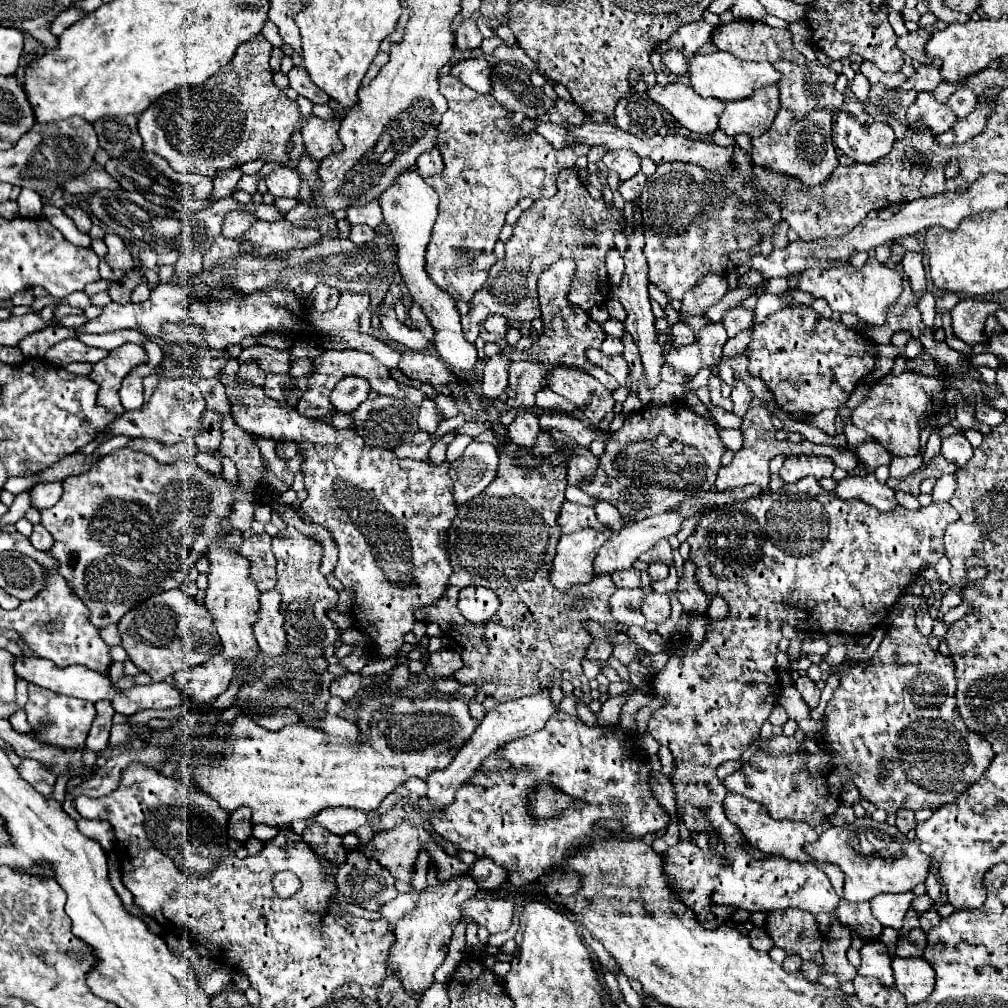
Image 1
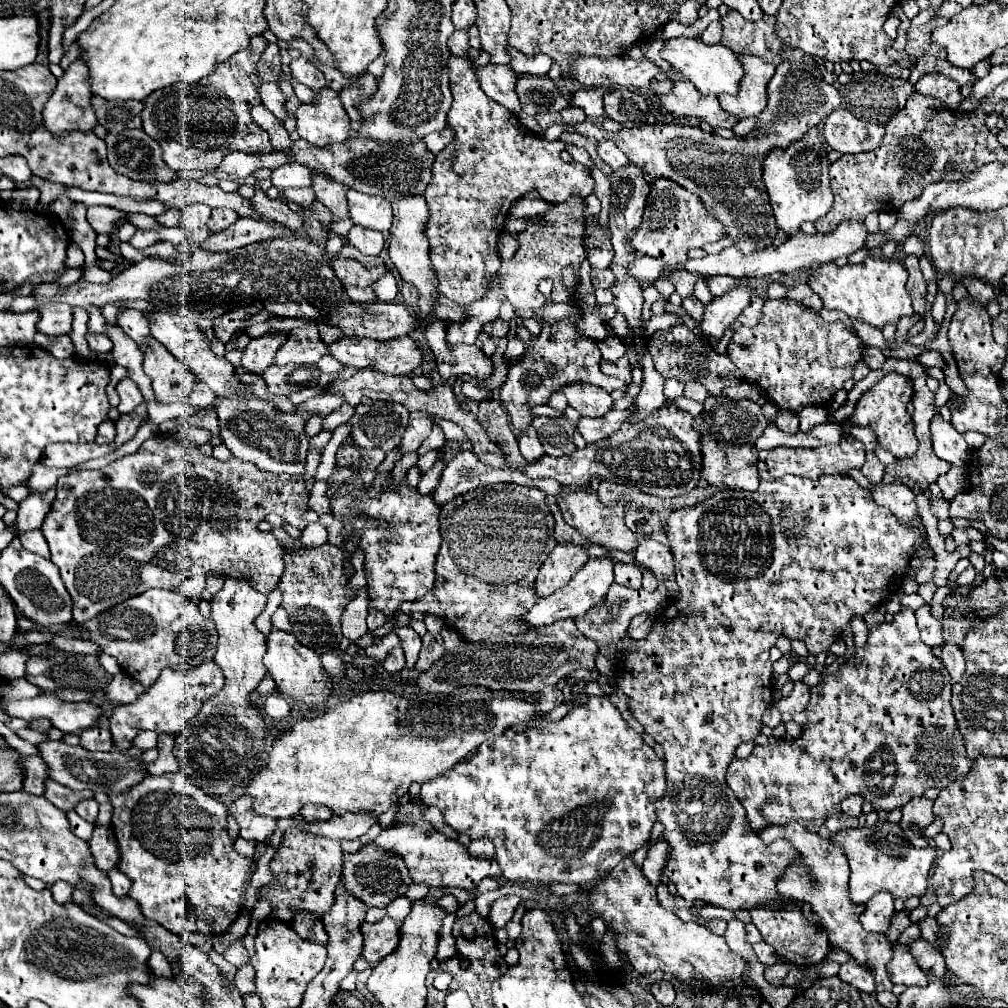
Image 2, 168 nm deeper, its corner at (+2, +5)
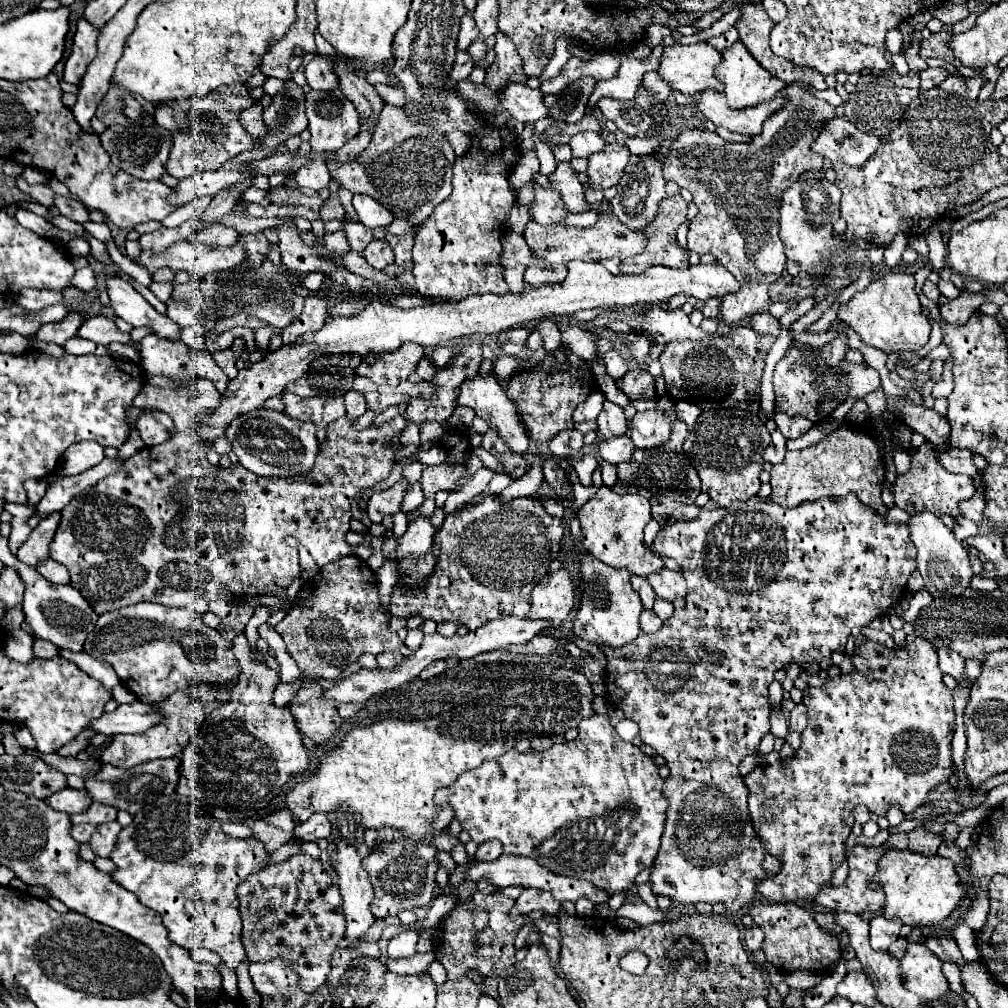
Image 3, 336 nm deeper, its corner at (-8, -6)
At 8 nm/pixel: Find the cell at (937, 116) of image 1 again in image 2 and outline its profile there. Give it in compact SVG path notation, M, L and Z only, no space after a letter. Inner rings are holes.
M940 73L924 75L914 87L916 87L918 93L932 95L934 99L938 99L938 101L942 101L946 105L952 105L952 107L958 107L960 101L962 101L960 85L956 81L952 81L950 77L940 75Z

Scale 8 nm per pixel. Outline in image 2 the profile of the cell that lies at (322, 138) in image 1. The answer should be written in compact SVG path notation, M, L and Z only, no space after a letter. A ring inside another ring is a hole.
M330 87L316 91L312 103L302 103L296 119L300 137L310 145L326 147L350 137L350 117L340 103L340 95Z

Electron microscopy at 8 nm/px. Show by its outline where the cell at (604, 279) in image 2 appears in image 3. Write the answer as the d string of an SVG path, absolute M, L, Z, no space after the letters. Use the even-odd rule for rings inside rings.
M572 260L572 264L568 264L568 276L562 284L550 284L550 286L542 286L542 288L528 288L524 290L520 296L512 296L510 292L506 296L494 296L494 294L484 294L484 296L468 296L466 300L460 300L456 304L448 304L448 302L438 302L438 304L428 304L428 306L420 306L420 308L410 308L410 310L402 310L398 306L392 306L388 302L382 300L372 300L362 312L352 314L352 316L338 316L332 318L330 322L326 322L320 330L316 332L308 332L304 336L300 336L294 344L288 346L280 346L276 352L266 352L264 360L258 364L252 364L250 368L242 368L238 372L238 376L234 380L230 380L226 394L222 396L220 408L210 414L210 416L202 416L200 422L200 438L206 444L212 444L218 436L224 436L224 430L228 426L228 422L232 422L238 414L242 412L250 412L260 408L268 398L278 396L284 392L288 382L298 380L310 366L310 362L318 356L332 356L332 354L368 354L368 352L394 352L396 348L400 348L406 342L416 342L424 348L434 348L440 342L448 342L454 338L462 338L462 336L470 336L470 334L500 334L508 328L516 328L516 326L528 326L540 320L540 316L544 318L558 318L558 316L570 316L578 310L586 310L586 308L612 308L612 306L634 306L634 304L656 304L656 302L664 302L676 294L686 294L686 296L694 296L698 300L708 300L712 296L726 296L730 292L738 292L742 288L742 282L738 282L722 264L698 264L698 266L690 266L684 270L676 270L676 268L668 268L668 266L652 266L646 272L640 274L610 274L602 264L590 264L590 262L580 262L580 260Z

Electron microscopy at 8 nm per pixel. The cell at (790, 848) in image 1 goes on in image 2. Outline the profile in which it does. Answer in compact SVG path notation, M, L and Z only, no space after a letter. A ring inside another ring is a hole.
M800 823L770 825L770 827L762 829L758 835L764 843L772 843L774 839L786 839L800 853L800 859L794 861L794 865L790 865L790 869L778 881L778 891L786 893L786 897L790 897L792 901L808 903L812 907L812 913L816 913L820 917L820 925L826 929L826 933L830 937L830 945L834 949L842 949L842 951L850 953L850 957L854 957L860 965L866 965L874 973L876 991L892 989L894 983L890 981L890 977L886 973L886 963L892 959L890 941L886 939L886 935L866 933L862 929L858 917L860 917L864 905L856 905L850 901L850 891L848 891L850 869L848 869L848 861L846 861L846 855L842 853L842 849L838 849L838 845L830 845L830 841L822 839L818 833L806 831Z

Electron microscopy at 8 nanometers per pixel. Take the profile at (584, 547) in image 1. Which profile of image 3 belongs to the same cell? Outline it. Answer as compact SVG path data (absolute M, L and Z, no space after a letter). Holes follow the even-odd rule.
M560 568L540 580L540 584L532 590L532 610L528 618L532 620L550 620L552 628L558 628L574 608L576 590L572 584L572 576L568 570Z

